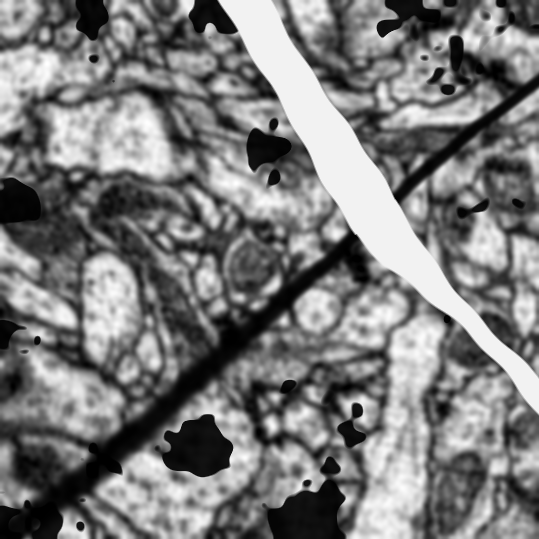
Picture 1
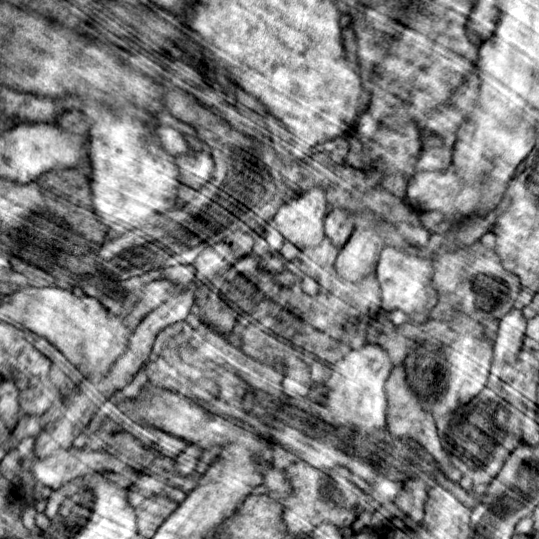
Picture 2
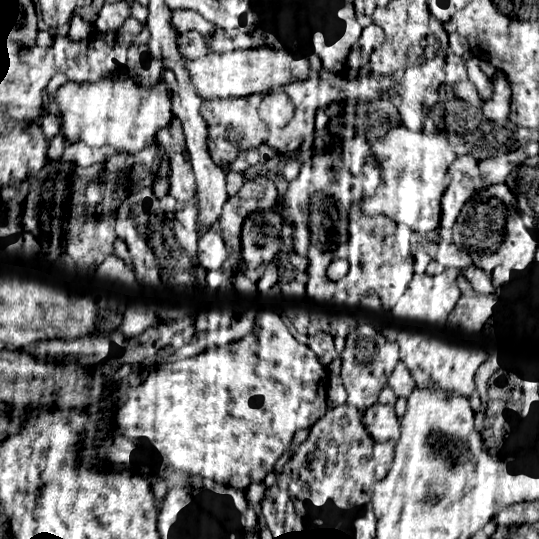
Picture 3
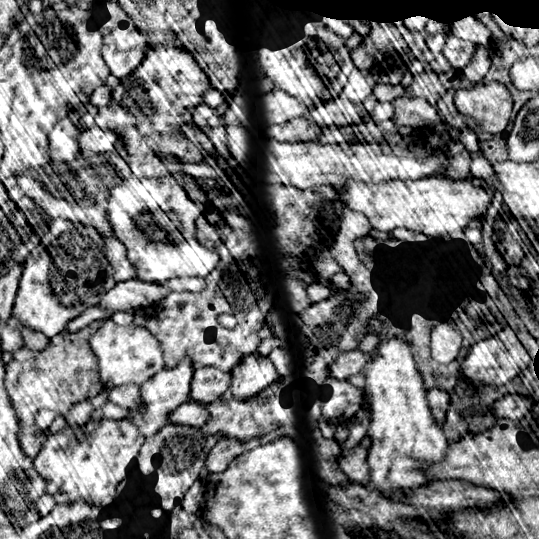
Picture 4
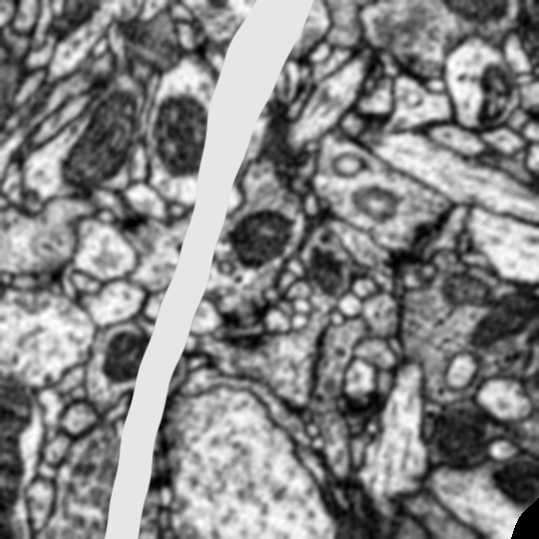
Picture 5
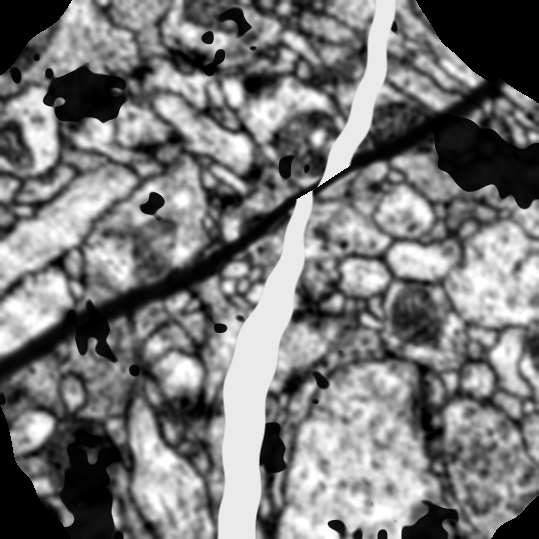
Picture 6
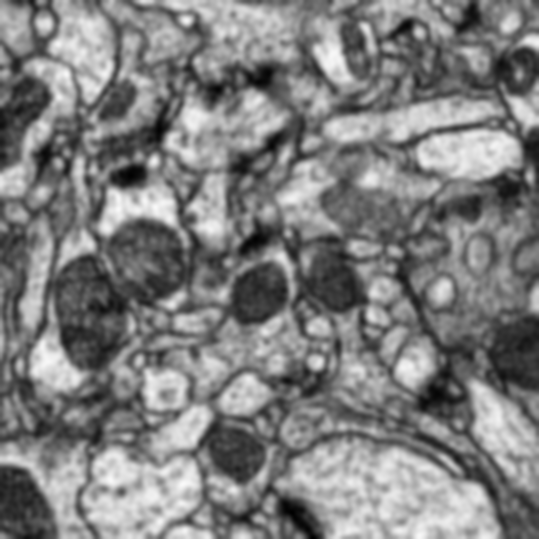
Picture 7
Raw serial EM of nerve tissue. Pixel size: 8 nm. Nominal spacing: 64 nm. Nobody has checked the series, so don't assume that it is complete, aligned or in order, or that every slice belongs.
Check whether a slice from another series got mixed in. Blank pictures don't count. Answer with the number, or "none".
none

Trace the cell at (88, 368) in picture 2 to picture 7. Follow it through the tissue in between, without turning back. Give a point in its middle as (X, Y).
(480, 153)

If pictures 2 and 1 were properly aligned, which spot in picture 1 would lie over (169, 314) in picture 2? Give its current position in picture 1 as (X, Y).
(205, 209)

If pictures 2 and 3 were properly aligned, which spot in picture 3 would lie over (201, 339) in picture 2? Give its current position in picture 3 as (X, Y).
(254, 164)

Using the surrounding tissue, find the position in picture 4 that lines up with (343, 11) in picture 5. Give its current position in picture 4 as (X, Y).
(215, 48)

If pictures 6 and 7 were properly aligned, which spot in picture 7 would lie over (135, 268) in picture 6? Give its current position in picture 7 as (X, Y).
(366, 201)

